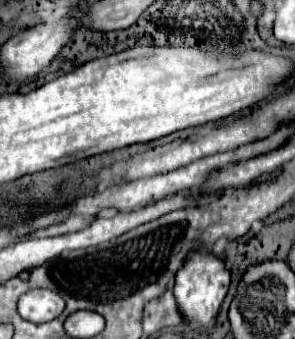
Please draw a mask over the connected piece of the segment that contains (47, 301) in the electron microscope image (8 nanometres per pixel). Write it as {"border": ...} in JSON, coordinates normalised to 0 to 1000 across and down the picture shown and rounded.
{"border":[[[105,853],[64,876],[58,917],[78,941],[112,953],[153,953],[193,941],[220,912],[220,888],[173,864],[173,853]]]}

